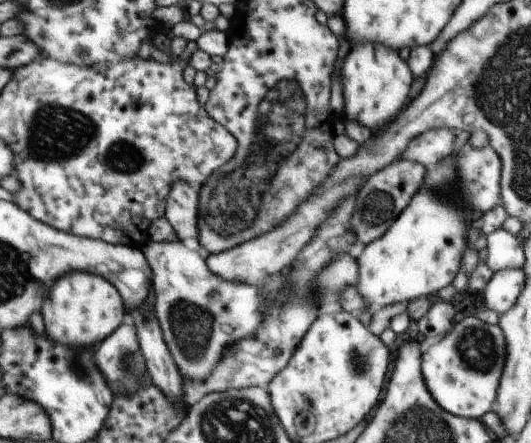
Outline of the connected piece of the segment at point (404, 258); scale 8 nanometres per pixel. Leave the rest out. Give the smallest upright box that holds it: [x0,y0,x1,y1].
[356,130,501,313]

